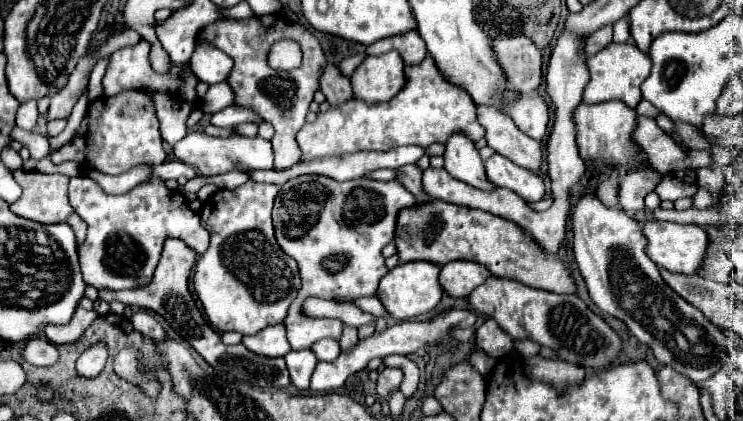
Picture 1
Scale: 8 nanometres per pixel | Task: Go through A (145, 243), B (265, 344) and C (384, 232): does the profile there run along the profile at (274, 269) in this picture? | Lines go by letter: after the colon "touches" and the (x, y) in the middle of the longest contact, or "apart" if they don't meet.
A: touches (208, 234)
B: touches (262, 329)
C: touches (285, 253)

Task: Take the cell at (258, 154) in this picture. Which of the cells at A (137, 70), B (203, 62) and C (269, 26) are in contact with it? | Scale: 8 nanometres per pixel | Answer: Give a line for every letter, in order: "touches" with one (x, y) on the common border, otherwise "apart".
A: touches (181, 138)
B: apart
C: touches (272, 154)

